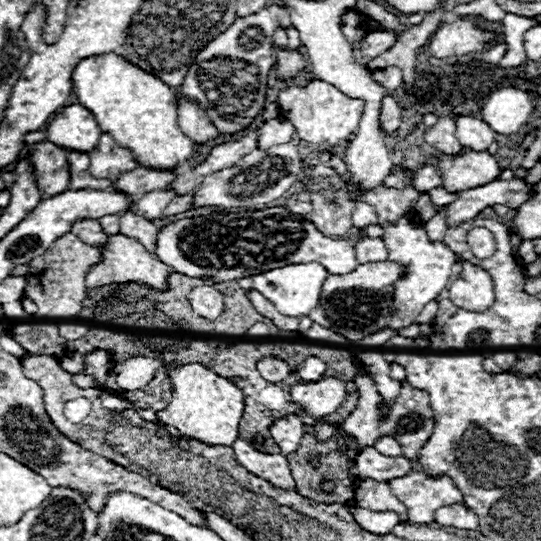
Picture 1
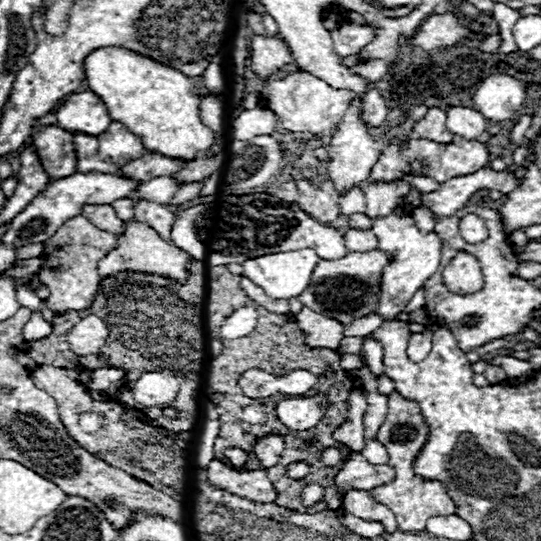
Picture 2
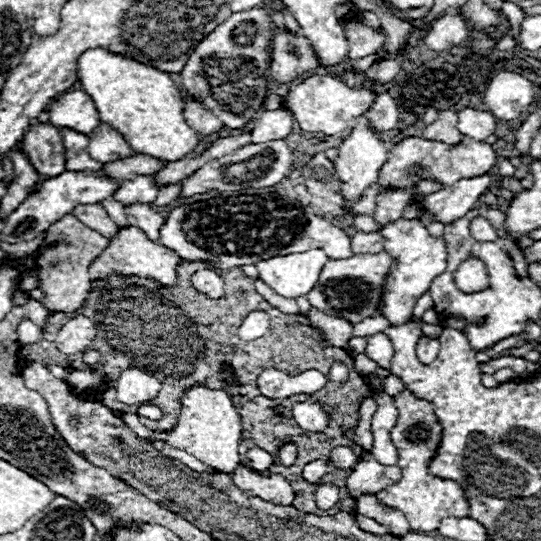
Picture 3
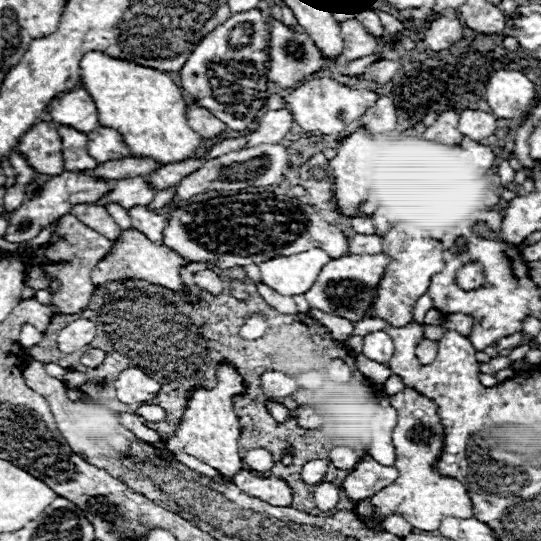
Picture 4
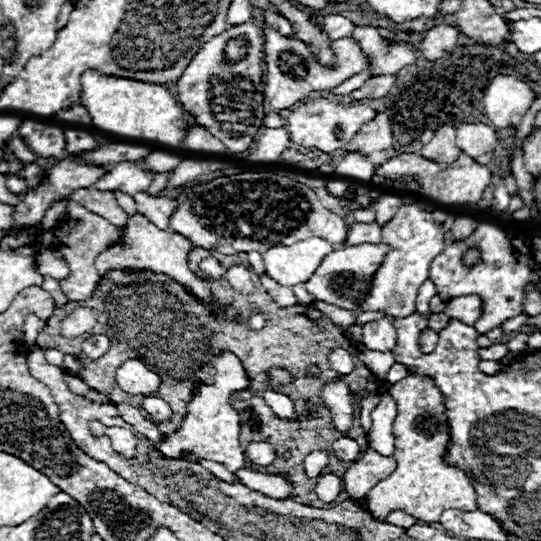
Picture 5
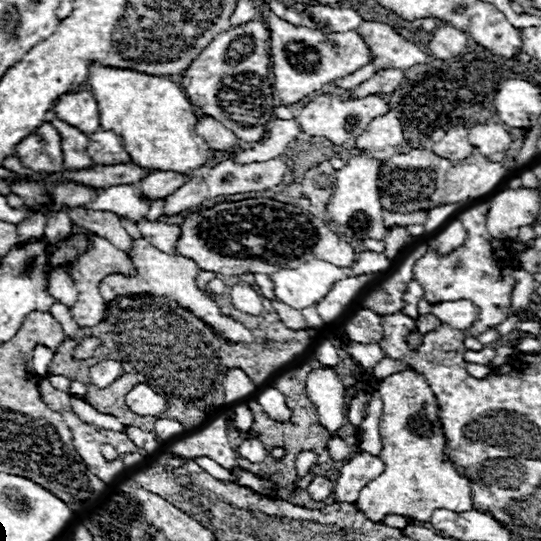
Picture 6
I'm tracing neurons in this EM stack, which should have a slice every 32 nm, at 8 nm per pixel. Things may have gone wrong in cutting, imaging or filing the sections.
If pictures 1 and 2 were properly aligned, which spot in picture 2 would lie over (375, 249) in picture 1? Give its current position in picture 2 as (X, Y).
(366, 236)

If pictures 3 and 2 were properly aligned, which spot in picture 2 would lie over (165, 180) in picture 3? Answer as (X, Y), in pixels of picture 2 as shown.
(179, 181)

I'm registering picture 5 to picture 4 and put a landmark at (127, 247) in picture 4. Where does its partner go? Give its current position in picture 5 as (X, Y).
(130, 231)

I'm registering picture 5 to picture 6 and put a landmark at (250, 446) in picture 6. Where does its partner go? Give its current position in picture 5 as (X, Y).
(260, 450)

